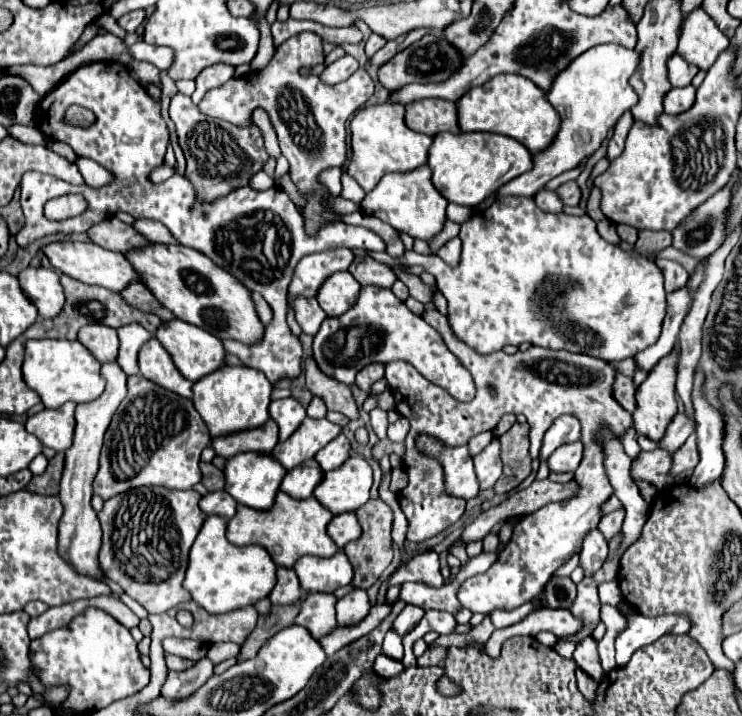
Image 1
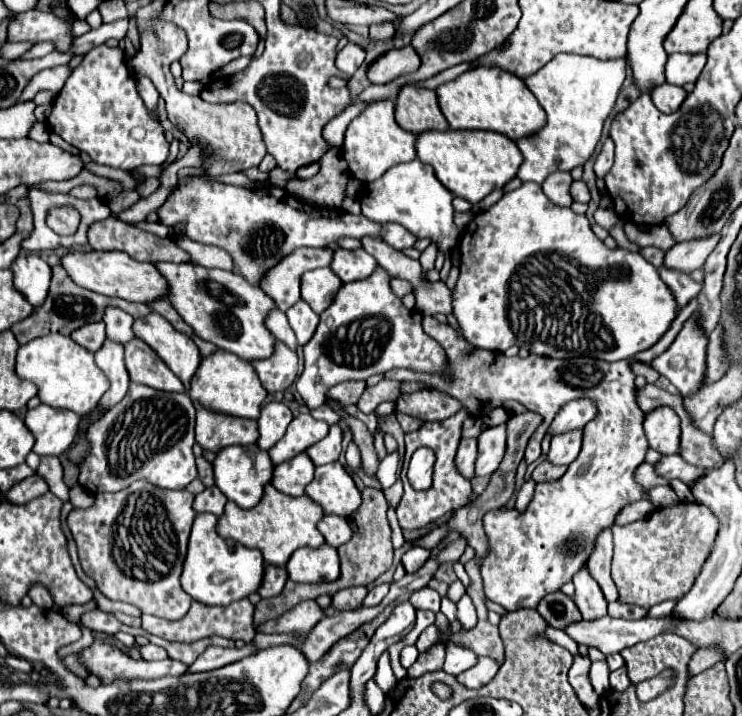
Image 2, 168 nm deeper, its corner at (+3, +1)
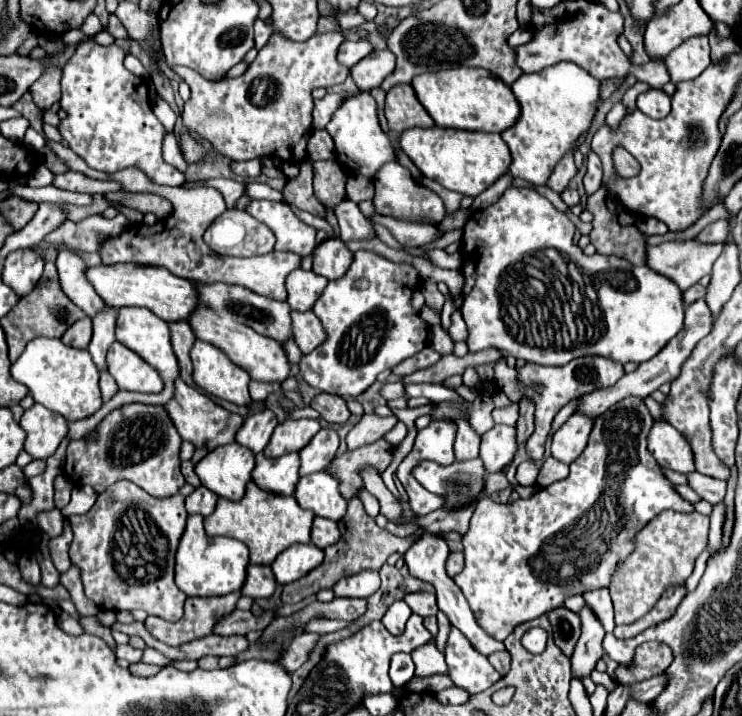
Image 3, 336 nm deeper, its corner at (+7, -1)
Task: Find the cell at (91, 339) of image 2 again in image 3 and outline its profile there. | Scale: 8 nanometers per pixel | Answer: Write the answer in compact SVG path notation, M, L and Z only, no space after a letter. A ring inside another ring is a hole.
M85 317L81 321L77 321L63 337L61 341L69 347L77 347L77 349L87 349L87 343L91 341L91 319Z

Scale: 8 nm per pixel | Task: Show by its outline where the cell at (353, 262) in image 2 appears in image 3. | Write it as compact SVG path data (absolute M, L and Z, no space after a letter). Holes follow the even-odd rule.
M327 239L315 249L313 271L327 279L339 279L349 271L351 259L353 251L349 251L341 239Z

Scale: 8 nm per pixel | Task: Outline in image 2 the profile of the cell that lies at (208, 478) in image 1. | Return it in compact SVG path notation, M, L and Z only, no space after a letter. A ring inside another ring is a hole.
M197 457L197 471L199 471L199 479L205 487L211 487L215 485L215 479L213 479L213 467L211 463L207 463L203 457Z

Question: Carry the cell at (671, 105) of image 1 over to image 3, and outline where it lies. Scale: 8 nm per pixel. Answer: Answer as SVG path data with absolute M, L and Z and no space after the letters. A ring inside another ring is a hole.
M649 89L637 97L637 109L653 119L663 119L671 111L671 97L663 89Z

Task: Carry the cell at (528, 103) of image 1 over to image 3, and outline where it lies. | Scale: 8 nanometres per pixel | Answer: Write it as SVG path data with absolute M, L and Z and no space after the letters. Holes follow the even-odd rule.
M457 67L457 69L443 69L437 73L423 73L417 75L411 85L421 105L427 109L427 113L439 127L501 133L503 129L513 127L521 115L519 101L515 99L511 87L483 69Z

